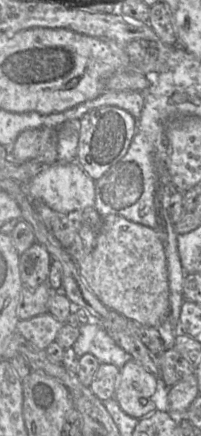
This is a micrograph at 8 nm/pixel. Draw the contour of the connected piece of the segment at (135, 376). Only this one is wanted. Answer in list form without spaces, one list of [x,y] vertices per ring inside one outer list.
[[[131,360],[120,369],[120,376],[116,384],[114,399],[116,399],[120,408],[127,415],[139,420],[157,410],[157,406],[154,401],[157,386],[157,377],[135,360]]]

